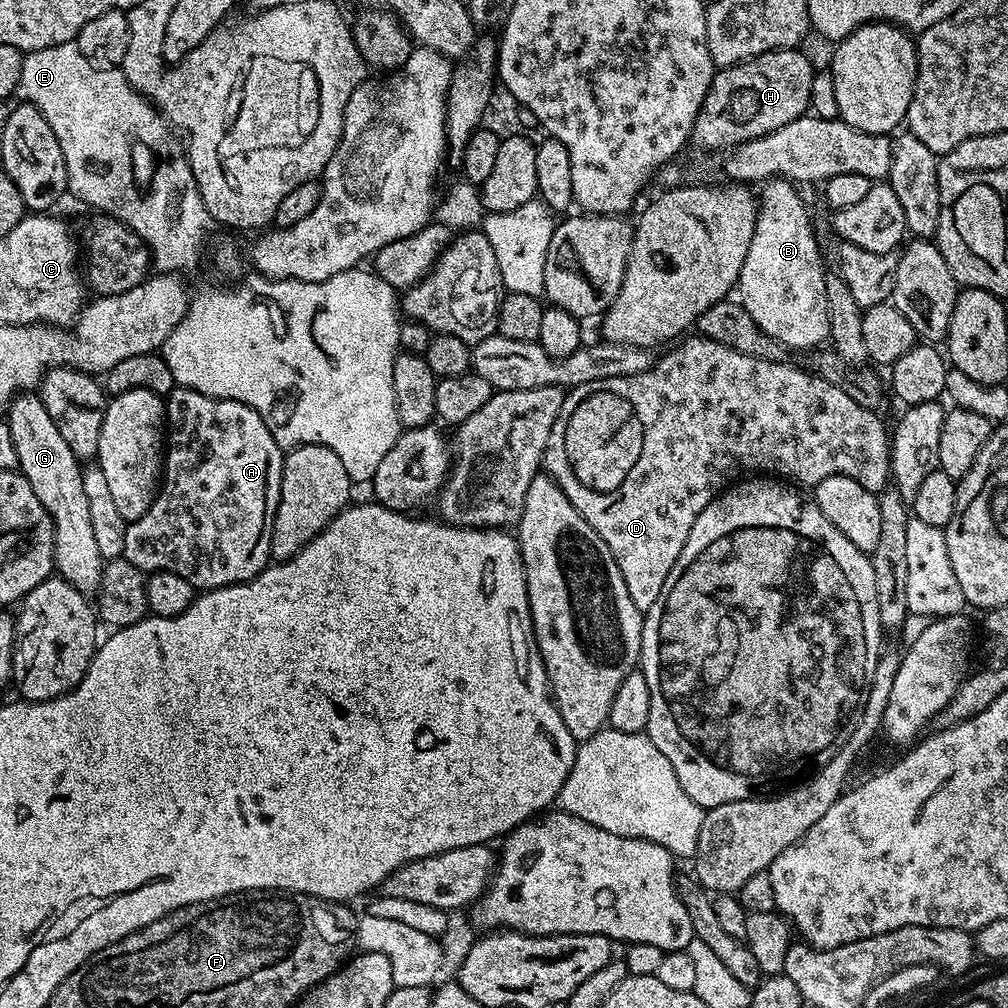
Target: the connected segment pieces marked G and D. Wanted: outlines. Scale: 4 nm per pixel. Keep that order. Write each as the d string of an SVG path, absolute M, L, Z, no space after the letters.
M17 395L8 404L6 414L10 438L14 438L18 471L28 479L34 494L38 494L38 500L52 515L52 526L56 529L55 571L82 590L95 589L100 582L102 559L94 542L94 529L90 526L90 512L78 457L74 450L66 446L66 438L58 434L58 426L54 426L54 418L50 418L39 395Z
M695 339L686 341L681 348L674 349L669 356L658 360L657 364L646 372L597 381L594 384L596 393L578 401L576 409L566 417L564 445L567 453L573 458L575 477L578 478L578 482L584 482L584 488L588 488L588 492L572 492L569 502L584 515L586 522L590 522L590 526L599 534L602 542L606 542L614 562L618 562L618 570L622 570L622 578L626 582L626 590L630 590L630 598L634 598L634 606L638 606L642 614L648 612L650 606L654 606L654 602L658 602L658 594L674 562L678 562L678 554L682 554L682 546L690 538L698 514L702 514L708 503L716 499L725 488L739 481L742 474L771 474L796 486L815 486L831 476L849 476L866 490L877 494L883 491L890 480L890 438L886 432L884 434L884 424L875 416L875 411L854 402L847 387L839 388L838 385L831 384L820 376L811 376L792 364L779 364L779 359L776 358L747 356L713 340Z

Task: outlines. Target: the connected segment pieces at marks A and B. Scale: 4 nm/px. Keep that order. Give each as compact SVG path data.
M176 386L166 396L166 420L166 455L162 469L162 483L150 510L146 510L146 514L142 514L142 518L131 521L127 525L123 559L129 560L135 568L139 568L141 573L144 574L154 572L178 574L178 578L186 578L186 582L190 582L193 589L196 590L225 588L228 584L241 584L253 580L270 563L272 523L274 522L276 507L280 501L280 483L282 482L285 453L274 442L264 419L248 404L243 404L237 400L219 400L213 396L196 392L193 388Z
M772 182L768 186L768 193L762 196L762 209L758 214L754 238L750 240L750 250L746 254L746 262L742 262L737 280L739 299L755 324L777 345L792 350L808 350L825 343L830 337L829 289L824 268L820 265L816 236L808 225L808 212L799 194L792 189L795 187L788 182Z

